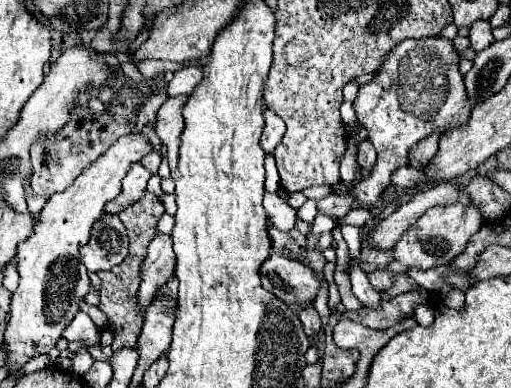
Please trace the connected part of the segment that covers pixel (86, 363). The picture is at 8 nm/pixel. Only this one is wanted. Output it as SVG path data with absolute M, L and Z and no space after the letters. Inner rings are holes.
M85 348L75 350L71 354L71 360L73 360L73 372L87 372L91 368L91 364L93 364L93 358Z

